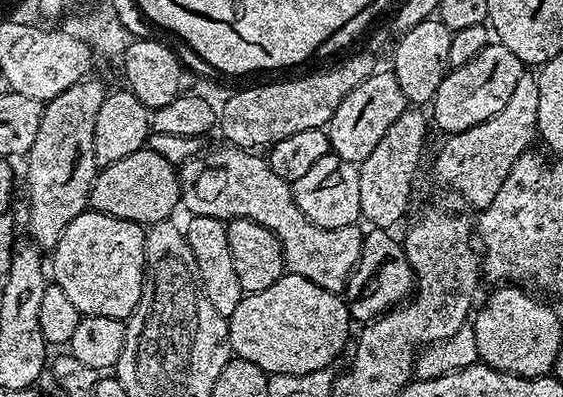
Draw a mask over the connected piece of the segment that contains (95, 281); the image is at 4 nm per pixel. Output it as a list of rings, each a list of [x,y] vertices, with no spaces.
[[[86,210],[63,230],[57,247],[52,249],[53,272],[51,268],[52,283],[58,284],[71,298],[71,302],[81,311],[82,316],[102,316],[128,321],[129,315],[141,297],[143,282],[145,281],[145,234],[142,225],[103,214],[100,210]]]

